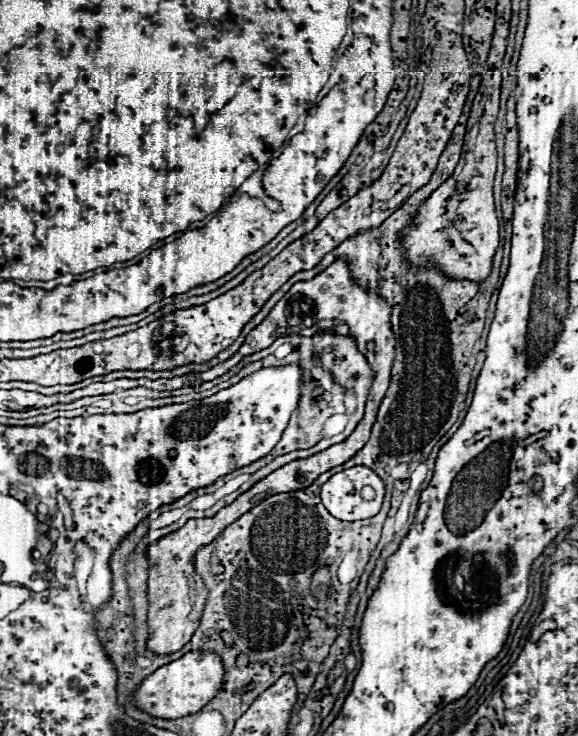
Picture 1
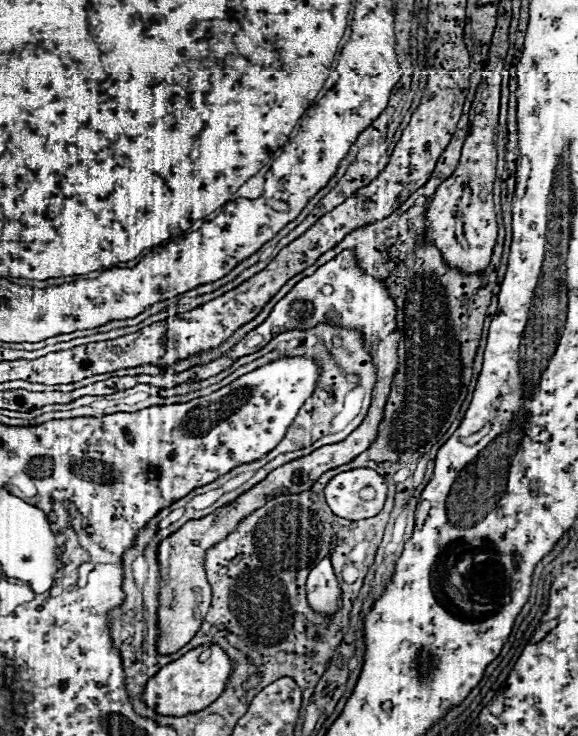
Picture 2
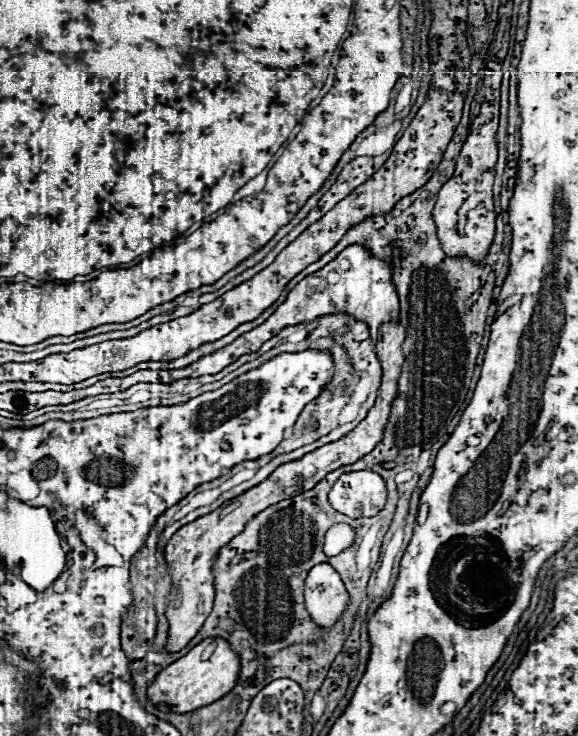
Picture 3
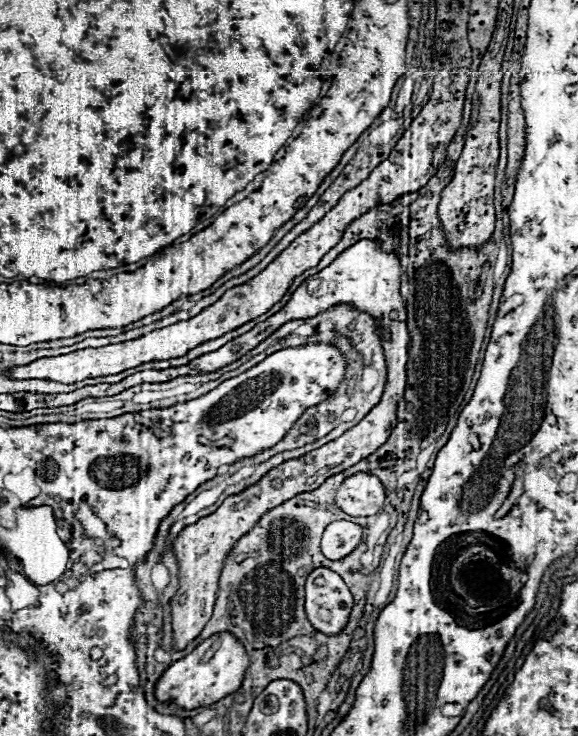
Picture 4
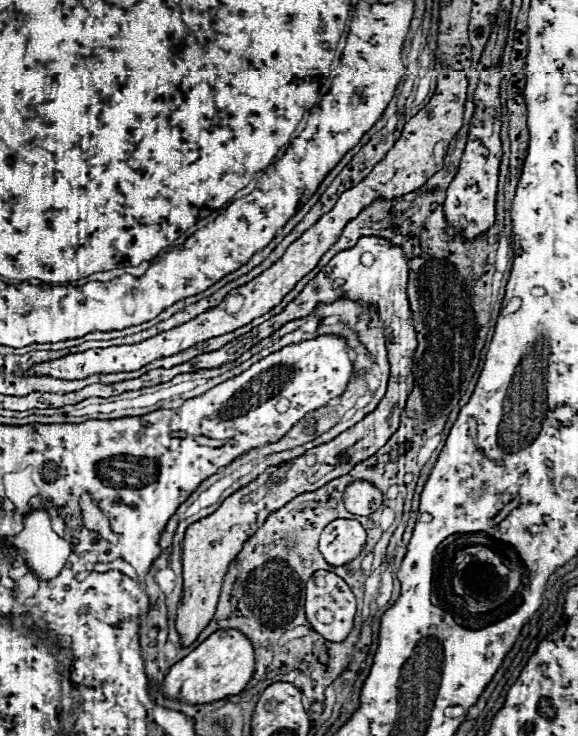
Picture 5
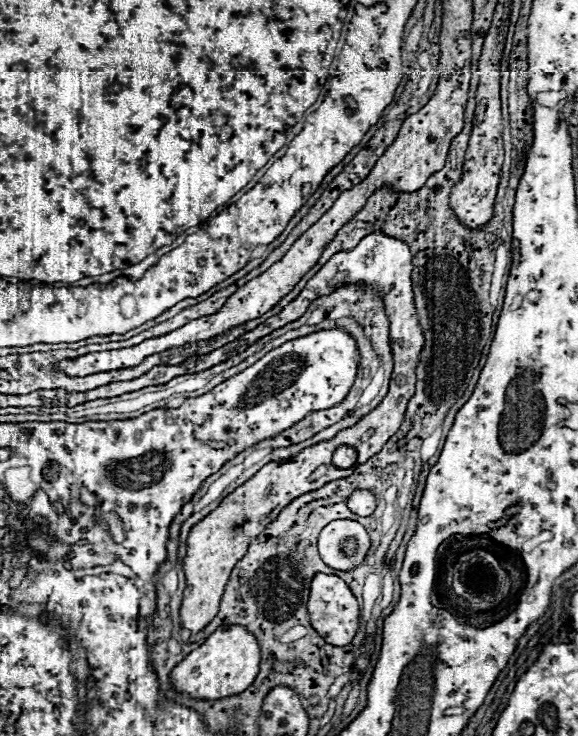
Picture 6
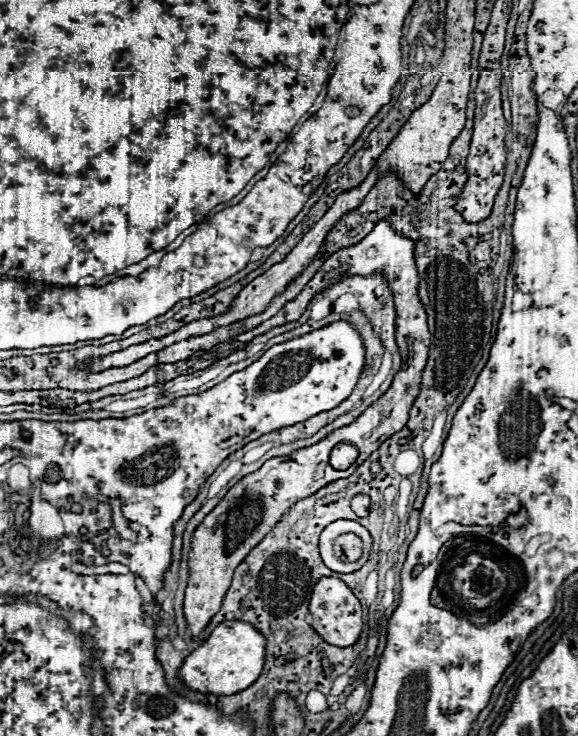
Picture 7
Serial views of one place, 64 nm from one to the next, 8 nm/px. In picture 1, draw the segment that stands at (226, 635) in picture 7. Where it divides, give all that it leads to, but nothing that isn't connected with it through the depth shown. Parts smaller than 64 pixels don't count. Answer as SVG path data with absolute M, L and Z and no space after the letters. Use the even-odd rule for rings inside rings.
M194 650L146 676L134 692L136 706L156 718L182 718L186 714L196 714L218 694L224 682L224 672L222 658L216 652L204 652L200 660L200 650Z

